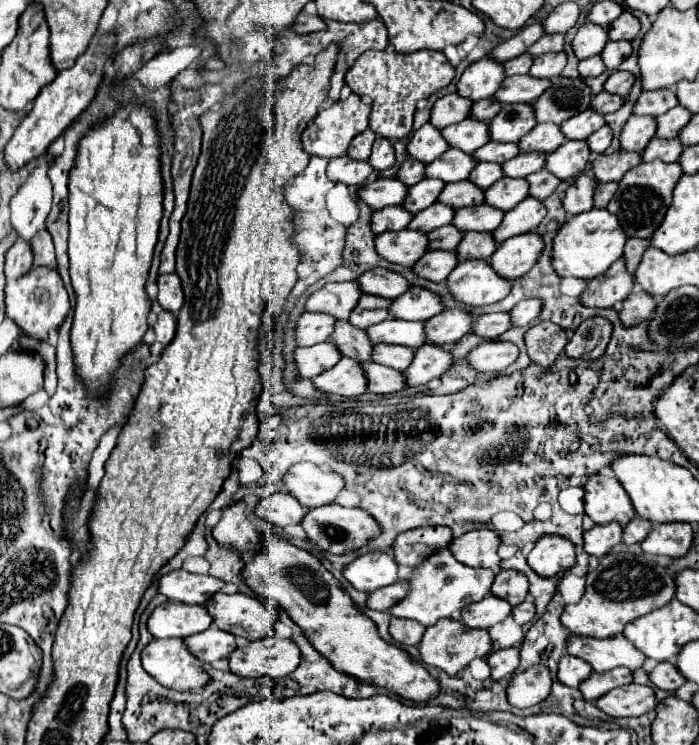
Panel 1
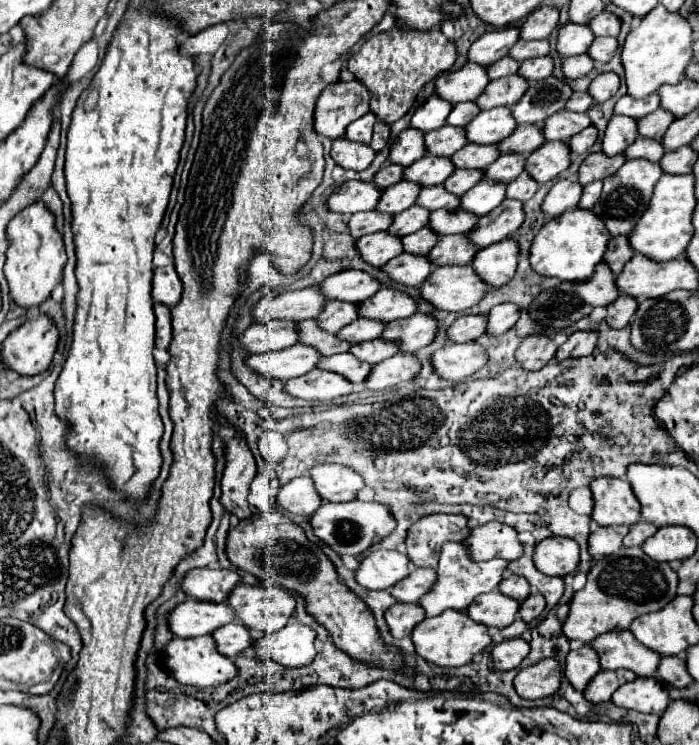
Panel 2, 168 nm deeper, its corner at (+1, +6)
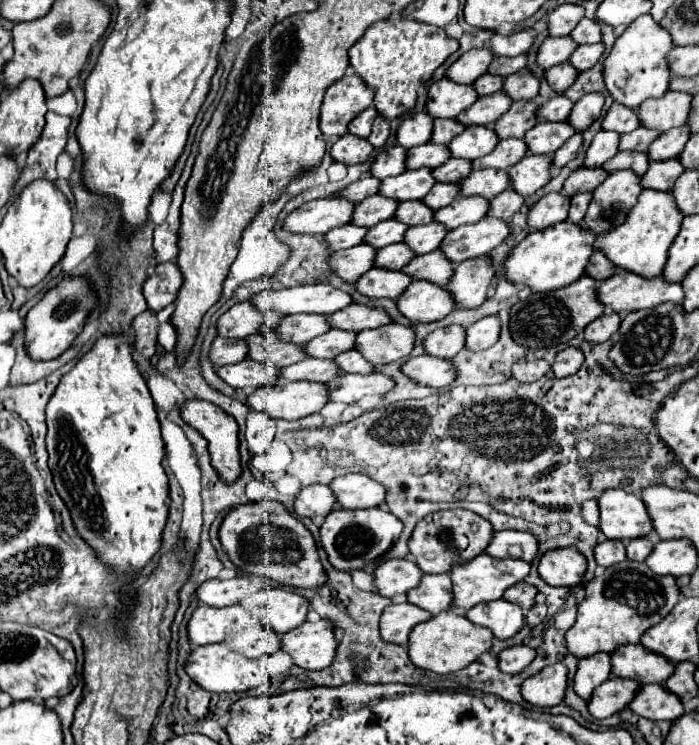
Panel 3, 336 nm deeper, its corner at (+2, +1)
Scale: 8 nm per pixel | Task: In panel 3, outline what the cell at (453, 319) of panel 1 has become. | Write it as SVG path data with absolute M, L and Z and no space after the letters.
M390 323L376 329L366 329L358 335L356 349L374 365L386 365L398 359L408 359L416 343L416 331L408 325Z

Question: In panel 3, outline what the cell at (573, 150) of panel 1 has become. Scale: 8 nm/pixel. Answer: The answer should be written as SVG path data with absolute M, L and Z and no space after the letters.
M526 155L508 171L512 187L524 197L536 193L552 179L550 167L552 167L550 155Z

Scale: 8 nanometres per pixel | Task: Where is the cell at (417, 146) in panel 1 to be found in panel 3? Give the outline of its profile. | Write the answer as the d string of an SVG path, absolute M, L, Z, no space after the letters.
M402 145L382 149L378 153L376 161L372 163L372 175L378 179L386 179L386 177L404 173L406 171L406 153L408 153L408 149L404 149Z

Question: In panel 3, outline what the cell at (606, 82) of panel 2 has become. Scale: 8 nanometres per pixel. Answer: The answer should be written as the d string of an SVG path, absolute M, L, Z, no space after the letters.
M602 93L584 95L574 105L574 109L572 109L570 117L568 117L568 123L574 125L576 131L584 131L584 129L588 129L600 117L602 107L604 107L604 95Z

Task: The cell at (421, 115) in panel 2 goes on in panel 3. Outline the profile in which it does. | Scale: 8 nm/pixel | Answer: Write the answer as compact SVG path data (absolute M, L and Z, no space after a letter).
M428 111L412 113L398 127L398 133L396 133L398 145L402 145L406 149L412 149L414 145L422 145L422 143L430 141L432 129L434 129L434 119L430 117Z

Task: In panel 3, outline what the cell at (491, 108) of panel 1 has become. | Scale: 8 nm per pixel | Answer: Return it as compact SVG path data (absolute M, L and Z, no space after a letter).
M434 119L434 131L432 131L432 139L430 141L440 143L440 145L448 145L464 129L466 129L466 125L462 127L462 123L456 121L456 119Z

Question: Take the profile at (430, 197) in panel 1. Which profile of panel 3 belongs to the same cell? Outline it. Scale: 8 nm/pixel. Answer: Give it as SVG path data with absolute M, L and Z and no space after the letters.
M384 195L368 197L366 201L360 201L360 203L356 205L352 223L354 223L354 225L372 227L372 225L378 225L380 221L392 219L394 213L396 213L396 209L398 209L398 203L400 203L400 201L390 199L390 197L384 197Z

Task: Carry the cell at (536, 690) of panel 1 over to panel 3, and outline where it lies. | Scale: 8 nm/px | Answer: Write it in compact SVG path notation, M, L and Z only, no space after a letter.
M554 663L522 683L522 697L536 707L554 707L562 703L566 683L568 669L562 663Z

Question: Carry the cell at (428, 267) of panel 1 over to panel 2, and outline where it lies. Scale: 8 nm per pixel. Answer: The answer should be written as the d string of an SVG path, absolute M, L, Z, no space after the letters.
M403 252L401 256L395 256L395 260L389 260L381 270L387 272L387 276L397 284L421 286L431 274L433 264L427 260L427 256L411 256Z

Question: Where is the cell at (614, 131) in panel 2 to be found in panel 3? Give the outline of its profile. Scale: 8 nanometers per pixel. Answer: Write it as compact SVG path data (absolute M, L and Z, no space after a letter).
M616 131L596 133L592 145L586 151L584 165L586 167L602 167L608 159L612 159L618 153L618 145L620 145L620 133L616 133Z

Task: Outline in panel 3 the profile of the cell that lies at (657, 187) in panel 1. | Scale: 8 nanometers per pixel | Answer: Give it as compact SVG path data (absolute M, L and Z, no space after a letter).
M632 169L610 173L606 181L592 193L594 197L584 217L586 225L596 235L604 235L620 227L632 207L638 203L638 195L642 193L642 189L642 177L636 175Z

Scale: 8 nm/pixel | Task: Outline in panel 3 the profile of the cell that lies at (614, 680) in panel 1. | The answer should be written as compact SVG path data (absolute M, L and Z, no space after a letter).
M610 677L598 689L594 689L594 693L588 701L588 711L596 719L610 717L610 715L622 711L632 701L634 693L638 693L638 689L640 689L638 681Z

